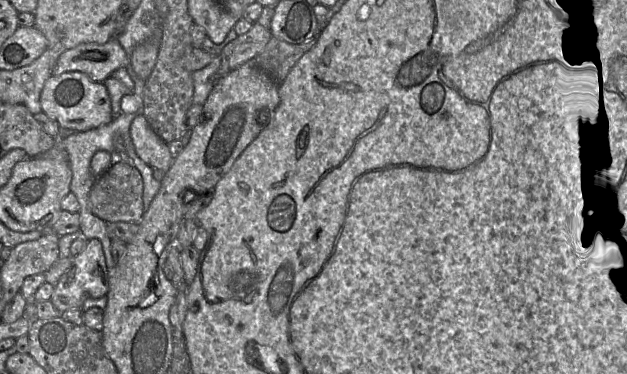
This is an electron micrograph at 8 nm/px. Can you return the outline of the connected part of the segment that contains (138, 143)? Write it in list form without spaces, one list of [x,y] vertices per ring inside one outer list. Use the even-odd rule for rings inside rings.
[[[143,115],[133,119],[130,126],[130,136],[136,154],[152,169],[165,173],[170,169],[173,158],[168,143],[164,142],[151,128]]]

